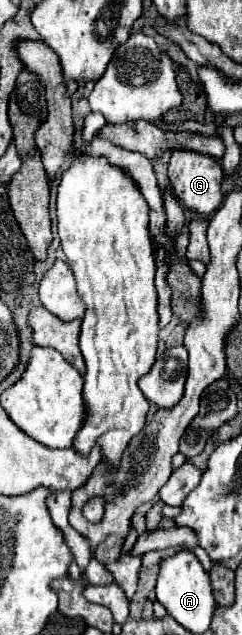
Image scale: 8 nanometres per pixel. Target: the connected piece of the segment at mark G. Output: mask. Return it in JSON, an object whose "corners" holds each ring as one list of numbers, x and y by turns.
{"corners":[[172,149,172,157,168,163,168,179,174,193,188,209,208,215,222,205,222,167,210,155,188,149]]}

